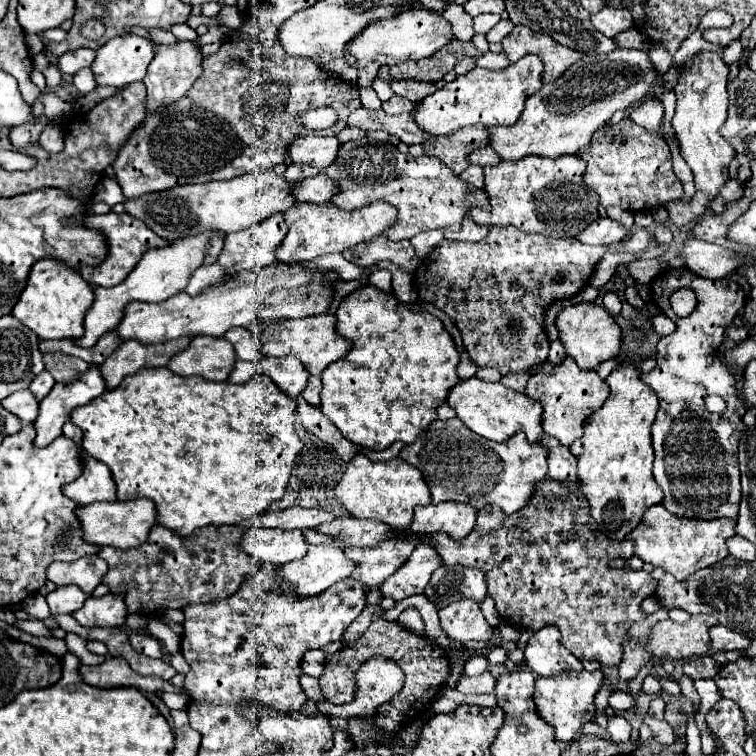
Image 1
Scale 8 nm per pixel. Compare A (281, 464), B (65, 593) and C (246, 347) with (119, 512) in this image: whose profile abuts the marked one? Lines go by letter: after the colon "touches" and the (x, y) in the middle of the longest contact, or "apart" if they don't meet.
A: touches (146, 498)
B: apart
C: apart

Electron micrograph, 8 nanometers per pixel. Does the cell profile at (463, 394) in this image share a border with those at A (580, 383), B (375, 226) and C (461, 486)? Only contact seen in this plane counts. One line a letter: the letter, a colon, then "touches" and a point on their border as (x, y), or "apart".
A: touches (542, 409)
B: apart
C: touches (495, 440)

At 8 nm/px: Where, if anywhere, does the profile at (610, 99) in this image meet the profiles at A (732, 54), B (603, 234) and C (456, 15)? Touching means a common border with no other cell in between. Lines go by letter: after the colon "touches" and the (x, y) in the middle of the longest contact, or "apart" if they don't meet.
A: apart
B: apart
C: apart

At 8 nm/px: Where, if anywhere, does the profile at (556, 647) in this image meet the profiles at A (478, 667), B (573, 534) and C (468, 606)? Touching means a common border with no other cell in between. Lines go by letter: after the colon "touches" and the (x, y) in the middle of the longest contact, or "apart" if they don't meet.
A: apart
B: touches (561, 639)
C: apart

